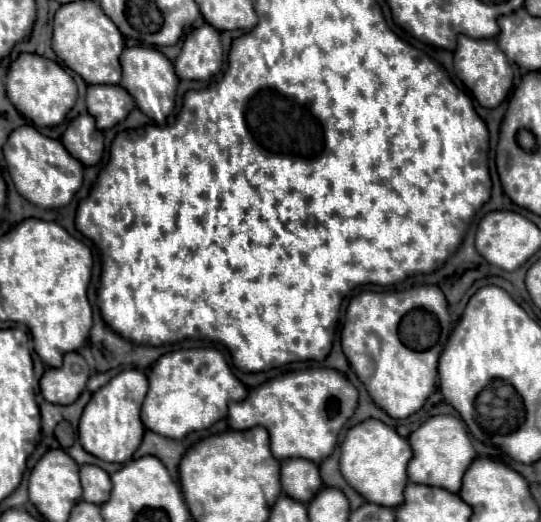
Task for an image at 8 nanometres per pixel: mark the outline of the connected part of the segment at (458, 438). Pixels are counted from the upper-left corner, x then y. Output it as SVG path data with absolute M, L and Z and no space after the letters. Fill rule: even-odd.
M451 414L431 416L409 436L409 444L413 448L413 458L407 466L407 474L411 482L447 488L449 492L459 492L461 478L469 468L469 464L475 460L475 450L459 418Z

